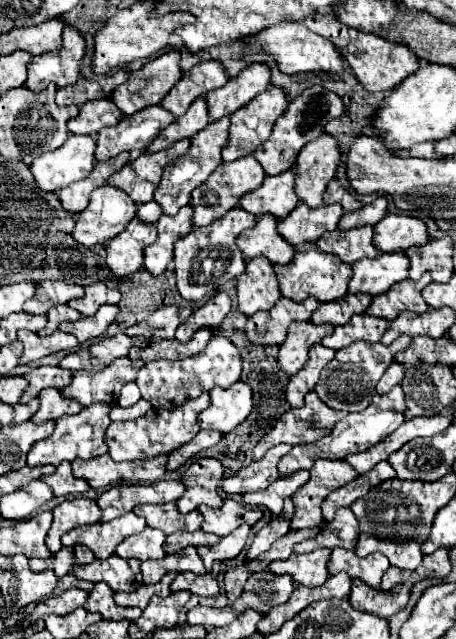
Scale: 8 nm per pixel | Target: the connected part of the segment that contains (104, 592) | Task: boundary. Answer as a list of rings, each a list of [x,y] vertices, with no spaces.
[[[97,583],[93,591],[89,593],[87,603],[83,605],[87,611],[97,611],[101,613],[103,619],[113,619],[113,621],[137,621],[141,615],[141,609],[131,609],[131,607],[119,607],[113,601],[113,591],[105,583]]]

